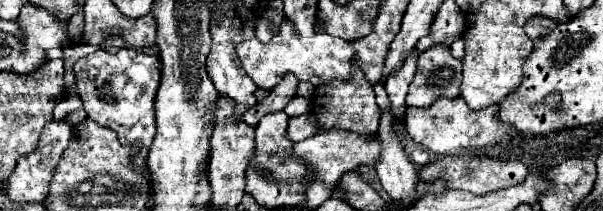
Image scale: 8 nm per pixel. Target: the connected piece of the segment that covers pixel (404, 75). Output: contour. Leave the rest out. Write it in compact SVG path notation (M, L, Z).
M409 52L409 56L405 58L405 64L401 64L401 68L397 68L397 72L391 72L387 78L385 78L385 90L389 94L389 100L391 100L391 110L395 114L397 120L403 120L403 114L405 114L405 96L407 96L407 88L409 88L409 82L415 74L415 68L417 68L417 56L419 52Z

